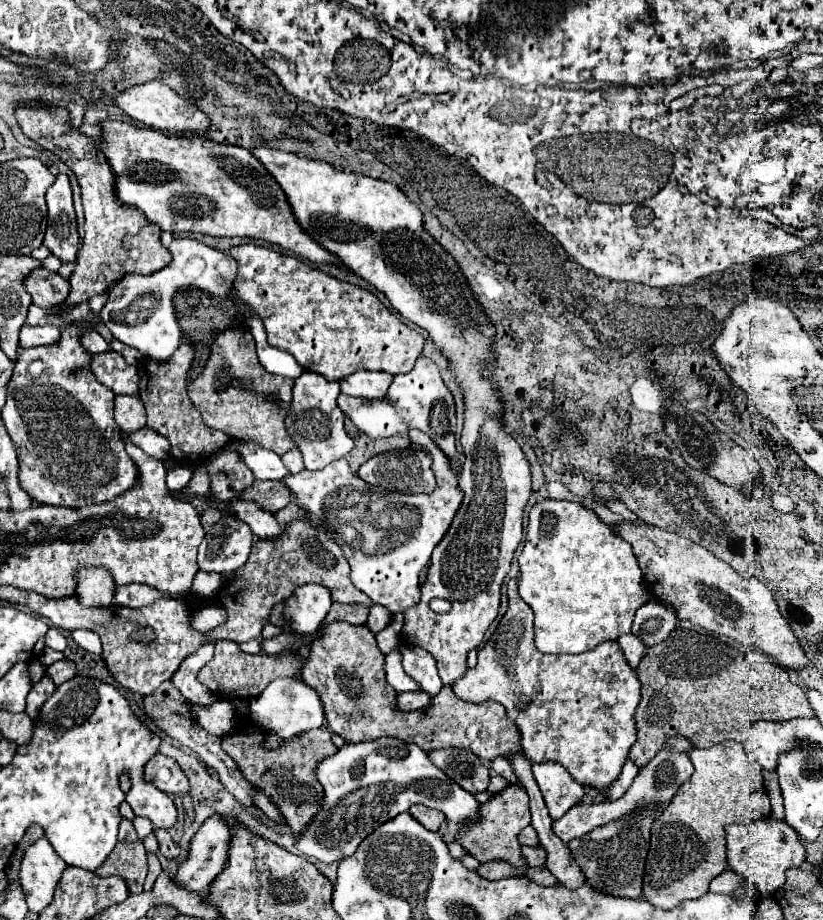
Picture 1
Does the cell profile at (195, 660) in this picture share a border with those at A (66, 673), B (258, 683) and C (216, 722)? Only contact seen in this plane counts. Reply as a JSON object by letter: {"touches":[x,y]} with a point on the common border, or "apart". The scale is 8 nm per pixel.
{"A":"apart","B":{"touches":[202,668]},"C":{"touches":[205,707]}}

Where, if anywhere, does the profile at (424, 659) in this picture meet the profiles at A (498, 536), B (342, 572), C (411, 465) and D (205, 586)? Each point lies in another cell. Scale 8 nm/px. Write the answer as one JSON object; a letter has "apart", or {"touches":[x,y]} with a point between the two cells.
{"A":{"touches":[431,656]},"B":"apart","C":"apart","D":"apart"}

